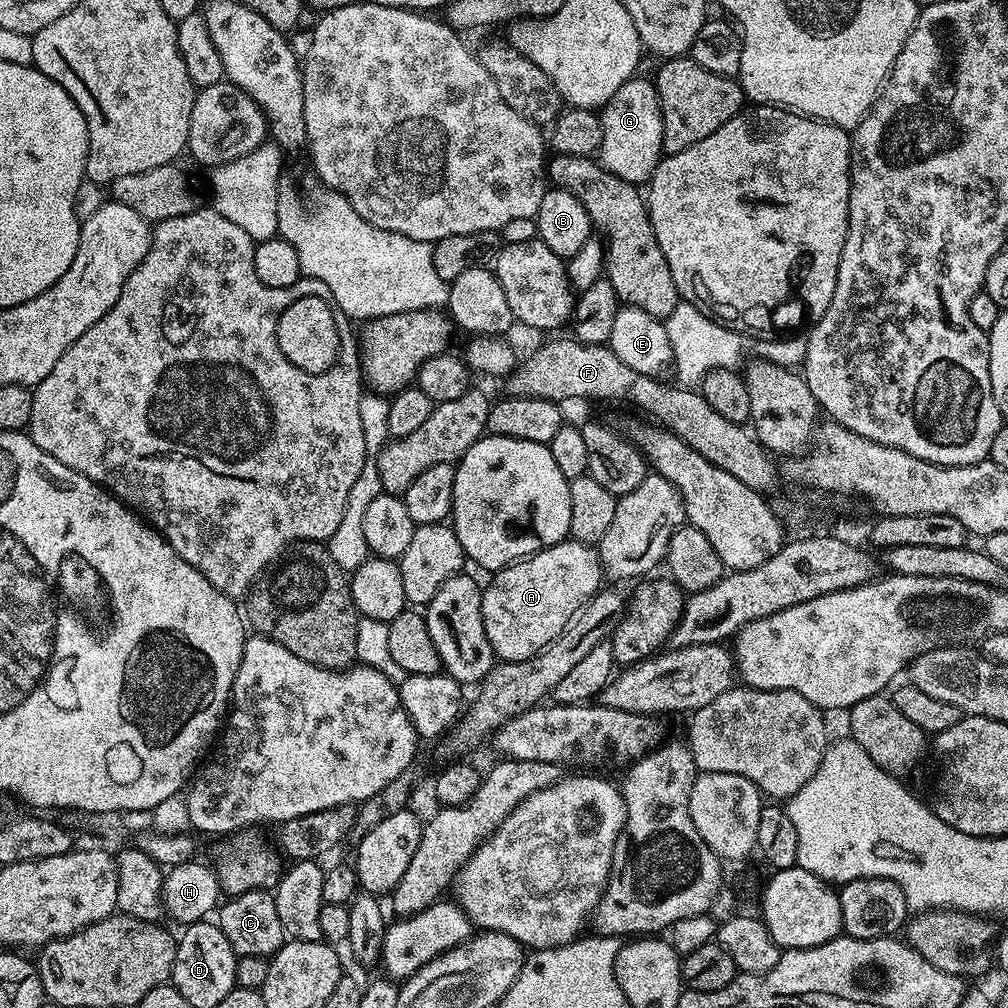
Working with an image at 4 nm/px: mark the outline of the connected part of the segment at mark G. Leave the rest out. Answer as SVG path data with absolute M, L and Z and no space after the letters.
M633 78L618 86L614 98L605 102L598 112L602 126L598 163L610 174L637 186L651 181L664 152L664 131L656 85L651 79L640 79Z

